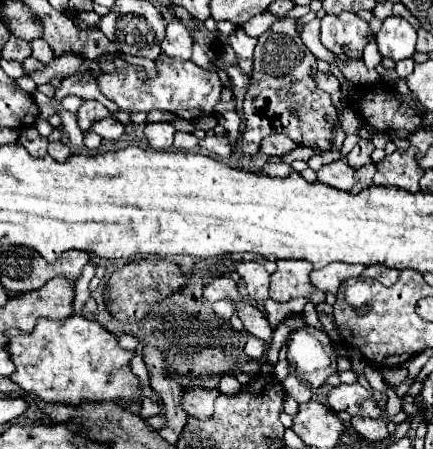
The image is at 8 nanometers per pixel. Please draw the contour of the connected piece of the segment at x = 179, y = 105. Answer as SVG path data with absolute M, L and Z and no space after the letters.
M162 55L156 61L156 71L158 75L154 79L140 81L136 77L134 67L124 67L124 69L116 69L114 73L100 73L96 77L96 83L102 95L106 95L122 111L128 113L140 113L140 111L150 113L158 109L158 111L170 111L180 119L190 119L190 121L214 115L214 107L216 103L220 103L220 93L222 93L222 83L216 73L208 73L198 65L194 65L192 61L174 59L166 55Z

